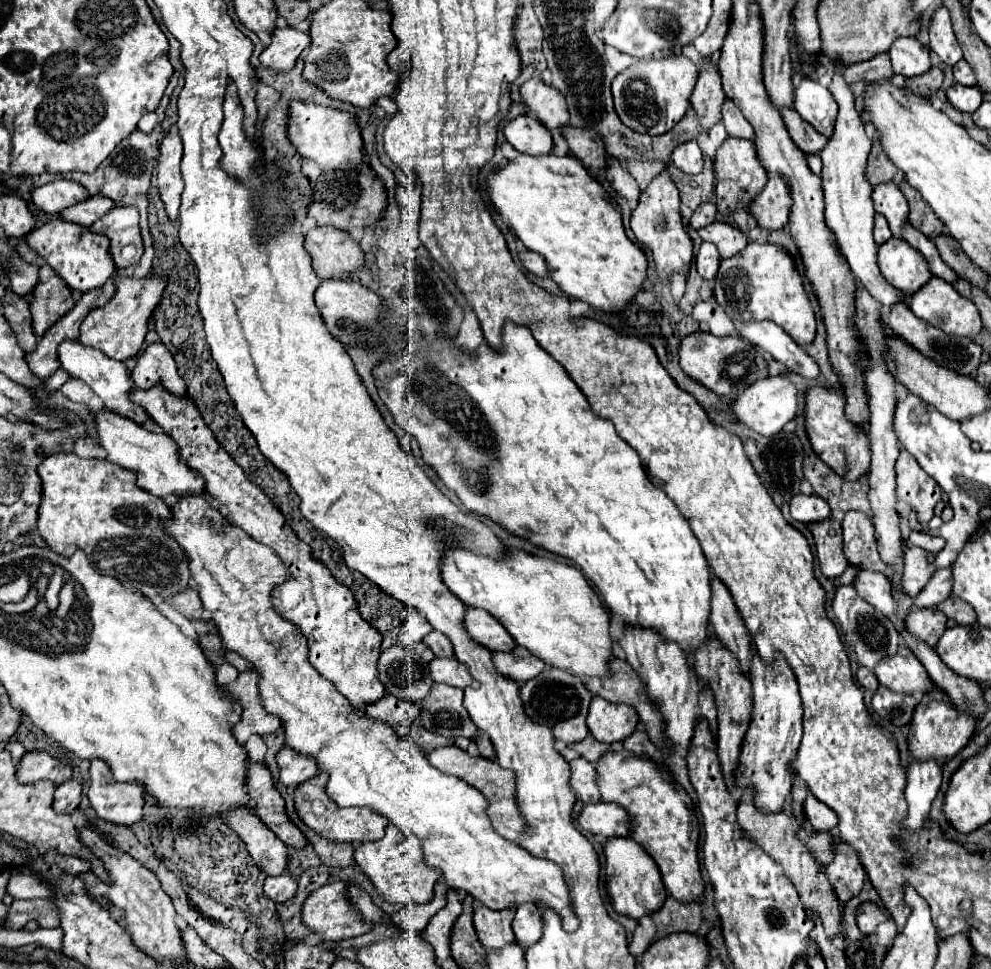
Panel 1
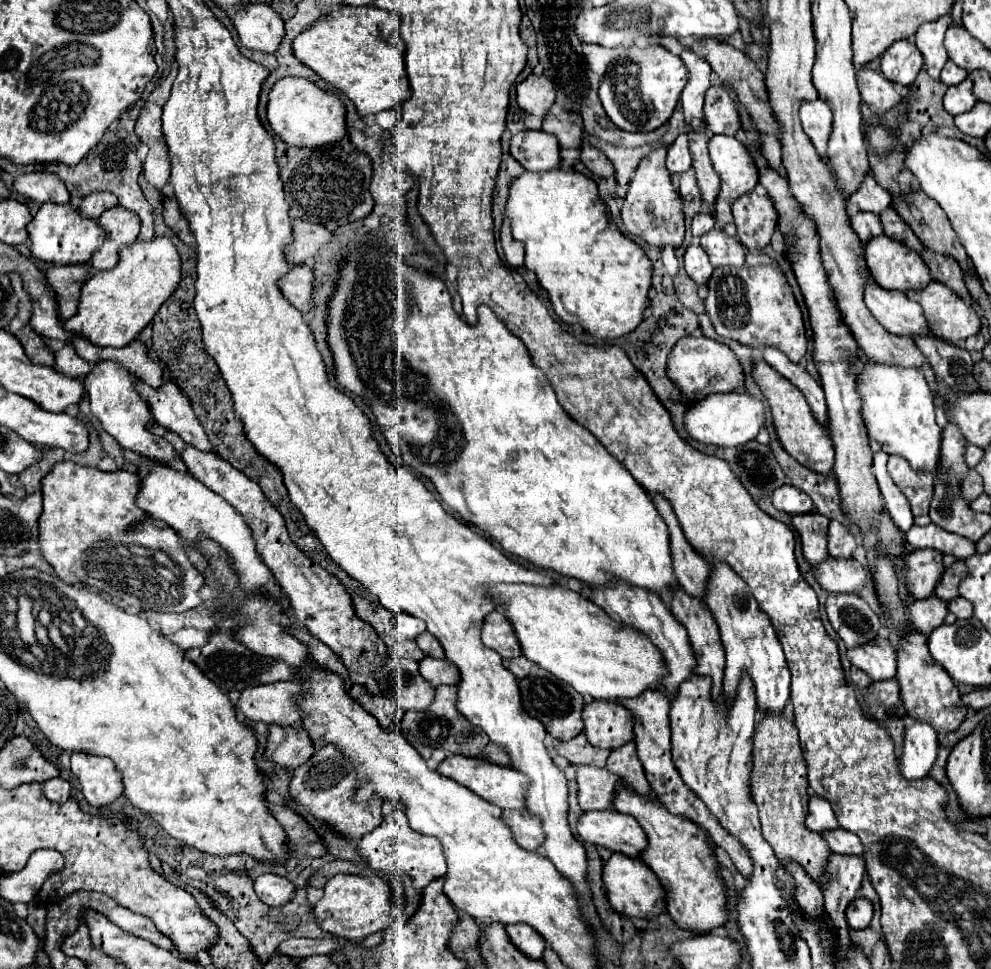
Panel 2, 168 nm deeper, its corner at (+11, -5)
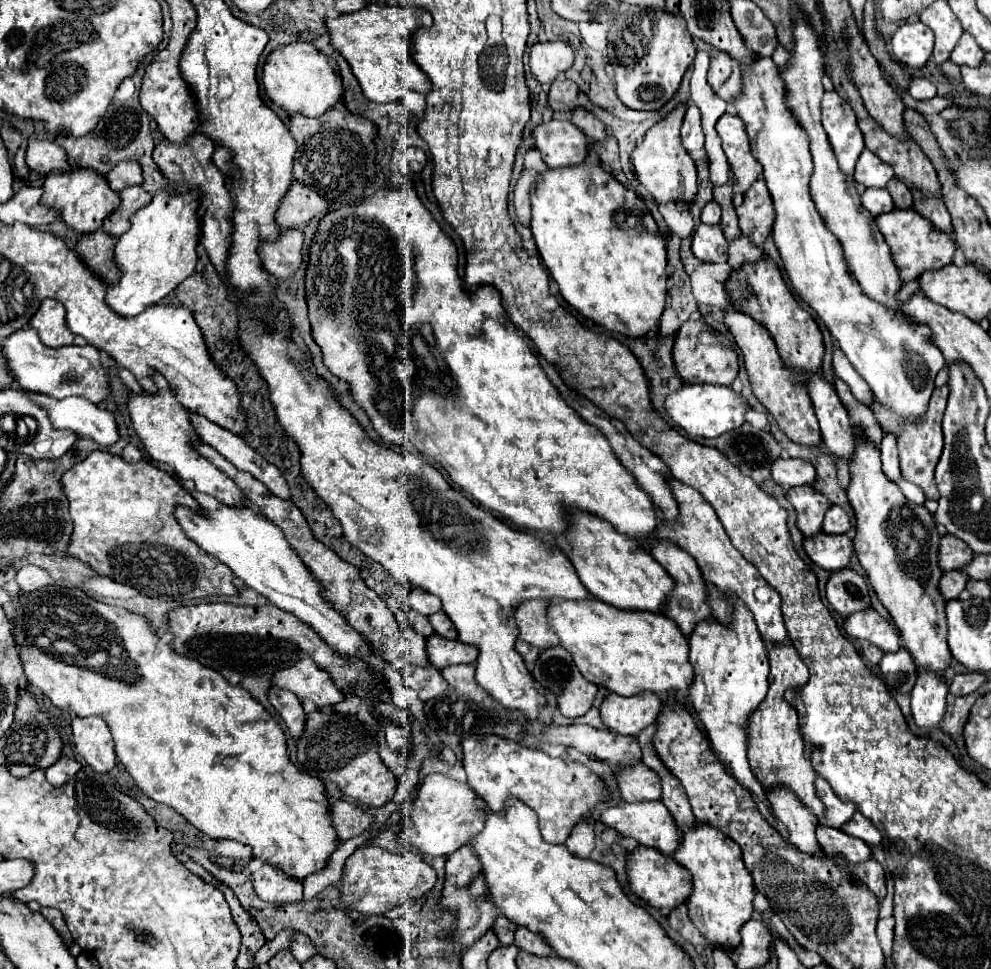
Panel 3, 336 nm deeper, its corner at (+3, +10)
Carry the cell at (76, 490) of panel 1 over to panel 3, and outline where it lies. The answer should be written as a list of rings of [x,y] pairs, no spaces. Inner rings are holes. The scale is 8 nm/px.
[[[92,451],[84,461],[68,469],[60,485],[70,503],[70,517],[74,521],[74,531],[68,543],[68,553],[78,561],[90,565],[100,575],[106,575],[118,583],[138,589],[146,597],[156,597],[164,601],[184,603],[192,599],[202,599],[210,595],[234,595],[238,589],[234,585],[232,571],[220,563],[216,557],[206,555],[194,541],[186,537],[178,521],[174,519],[174,505],[184,505],[192,511],[204,511],[188,491],[184,491],[170,473],[152,465],[146,459],[136,463],[126,463],[122,457],[108,451]]]

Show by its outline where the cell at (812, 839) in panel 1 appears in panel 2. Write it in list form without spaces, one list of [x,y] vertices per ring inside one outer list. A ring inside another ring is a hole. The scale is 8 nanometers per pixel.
[[[844,828],[832,830],[832,832],[824,832],[822,834],[830,846],[830,852],[836,854],[852,854],[852,856],[862,856],[864,854],[864,846],[860,844],[860,838]]]

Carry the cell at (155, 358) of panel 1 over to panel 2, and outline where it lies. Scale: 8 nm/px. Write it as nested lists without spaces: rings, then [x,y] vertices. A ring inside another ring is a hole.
[[[166,374],[166,382],[162,388],[152,390],[150,386],[138,382],[136,390],[148,400],[150,412],[154,414],[154,418],[160,426],[176,432],[186,444],[190,444],[202,452],[210,452],[210,454],[218,456],[218,452],[210,444],[202,424],[198,422],[196,414],[190,406],[190,400],[182,394],[182,390],[176,384],[172,384],[168,380],[168,374]]]

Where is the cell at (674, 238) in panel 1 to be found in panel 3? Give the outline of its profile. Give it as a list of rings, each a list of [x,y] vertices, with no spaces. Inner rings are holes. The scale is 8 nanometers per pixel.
[[[678,107],[662,121],[658,121],[630,155],[638,183],[644,185],[658,203],[684,201],[690,205],[696,197],[696,167],[680,143],[680,127],[684,119],[684,111],[686,109]]]

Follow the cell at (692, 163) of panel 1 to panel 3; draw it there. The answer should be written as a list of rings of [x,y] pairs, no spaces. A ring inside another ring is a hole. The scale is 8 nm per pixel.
[[[690,105],[684,117],[684,125],[682,125],[682,145],[684,149],[690,151],[698,151],[704,147],[704,133],[700,127],[700,111],[698,107]]]

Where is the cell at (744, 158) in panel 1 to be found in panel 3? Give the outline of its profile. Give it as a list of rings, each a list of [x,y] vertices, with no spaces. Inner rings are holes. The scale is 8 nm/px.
[[[724,113],[716,123],[716,131],[722,139],[722,149],[728,157],[728,165],[736,177],[736,191],[746,193],[762,169],[760,163],[752,157],[748,135],[744,135],[744,121],[740,121],[740,117],[734,113]]]

